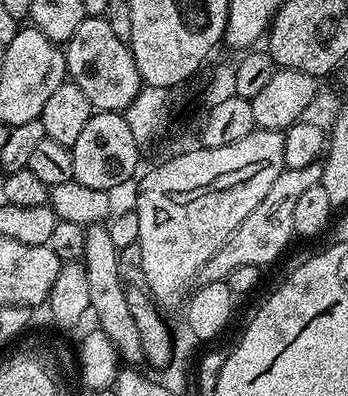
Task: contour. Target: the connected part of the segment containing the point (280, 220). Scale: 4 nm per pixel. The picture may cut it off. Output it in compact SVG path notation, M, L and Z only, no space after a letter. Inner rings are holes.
M320 162L302 166L302 170L285 168L280 172L274 186L270 186L270 191L266 193L266 198L262 198L262 202L258 202L258 206L254 206L254 210L250 210L246 218L242 218L238 230L234 230L234 234L230 234L230 238L222 242L214 258L206 262L199 279L205 284L227 280L231 272L238 270L238 266L267 269L267 264L274 263L287 250L288 243L294 240L294 206L298 198L305 190L310 190L310 186L320 183L323 173L324 165Z

